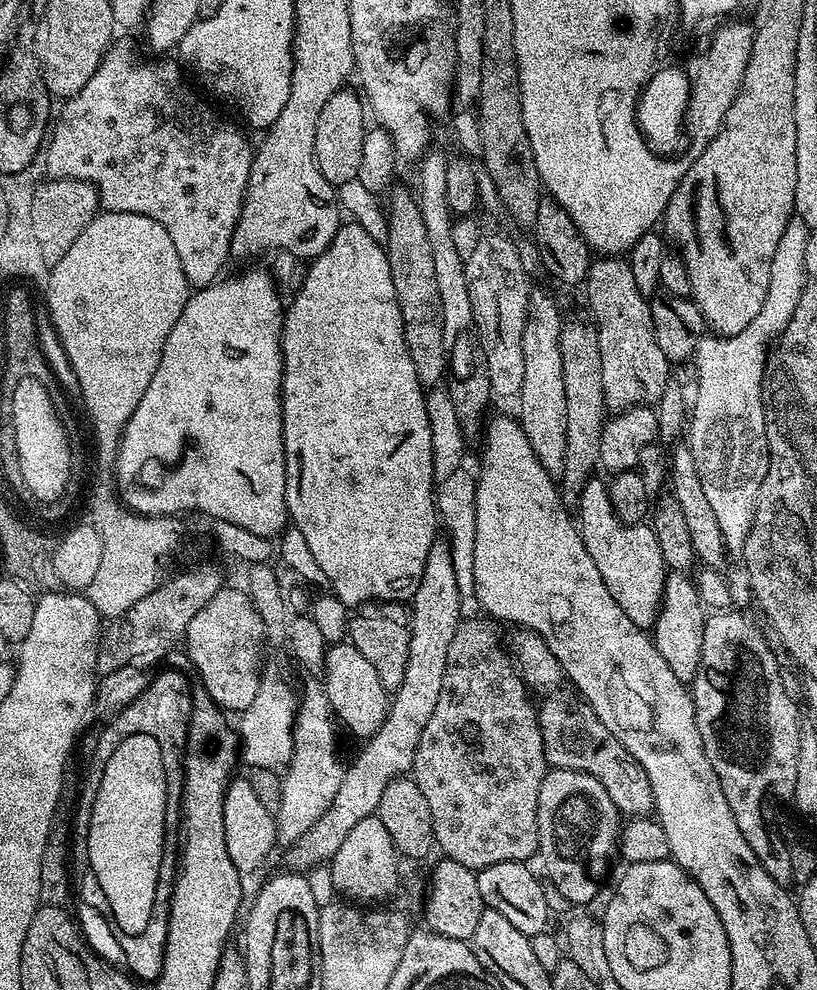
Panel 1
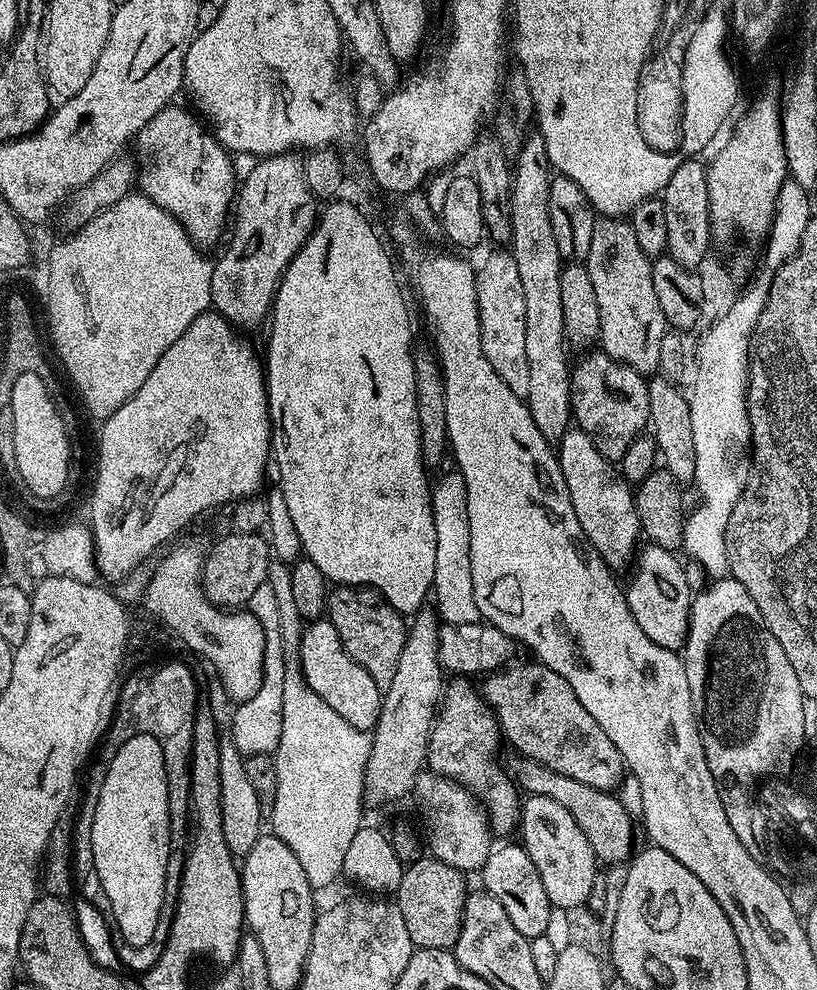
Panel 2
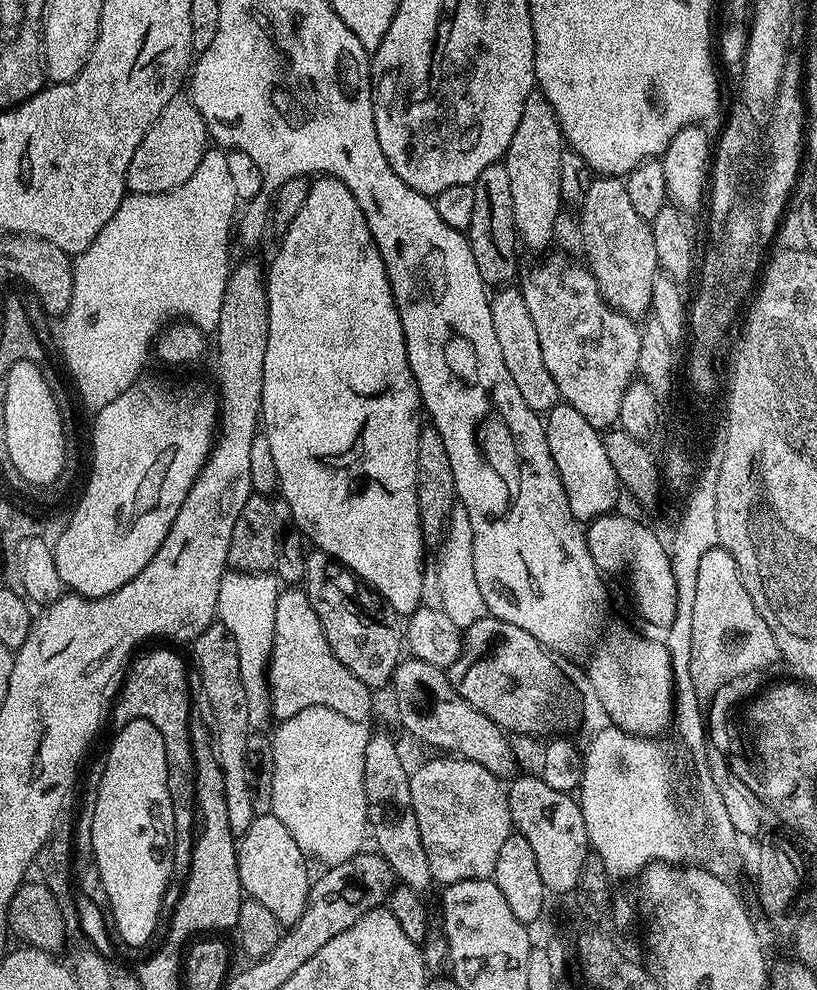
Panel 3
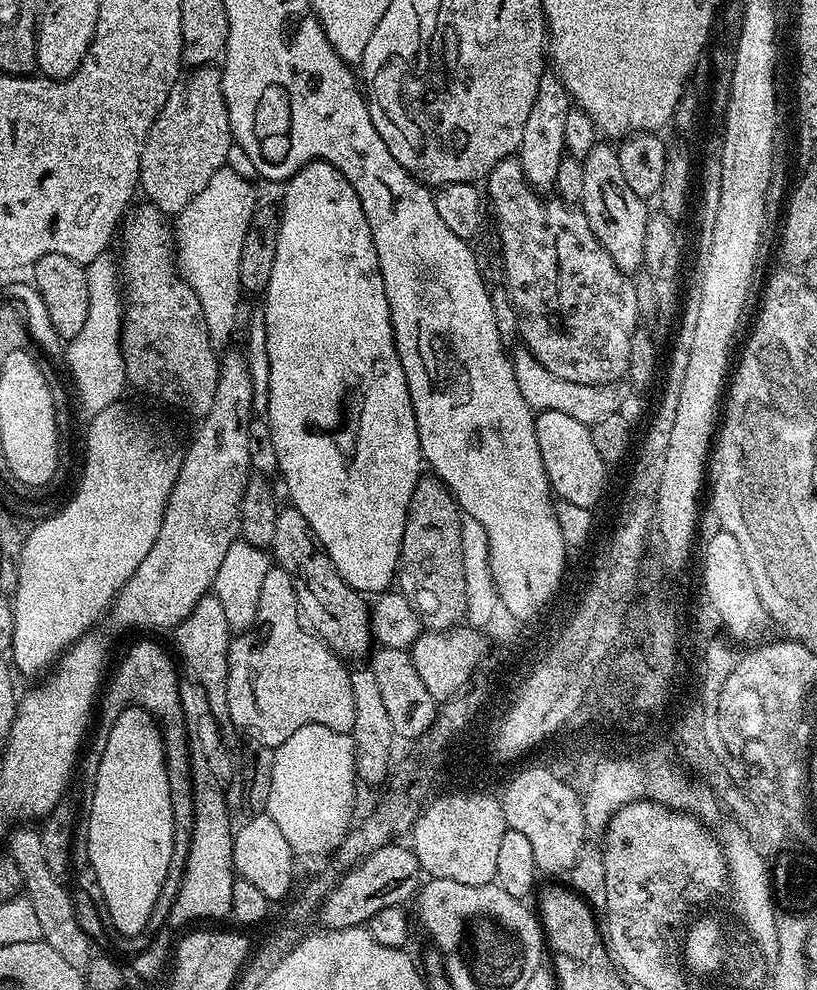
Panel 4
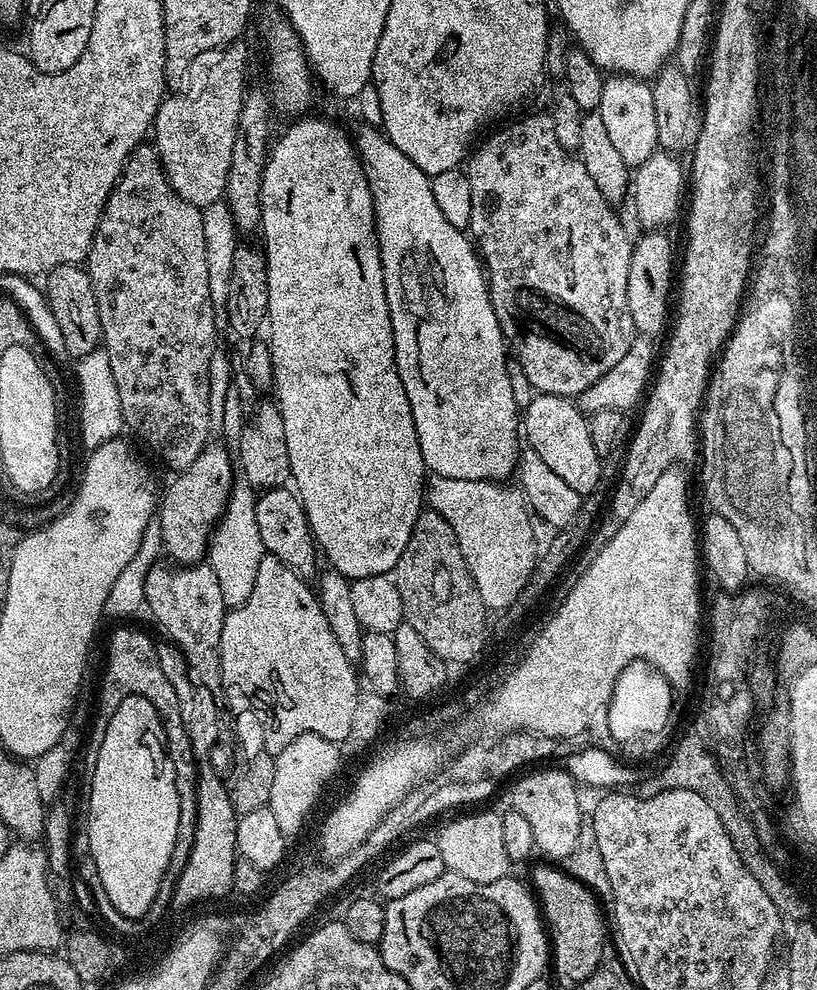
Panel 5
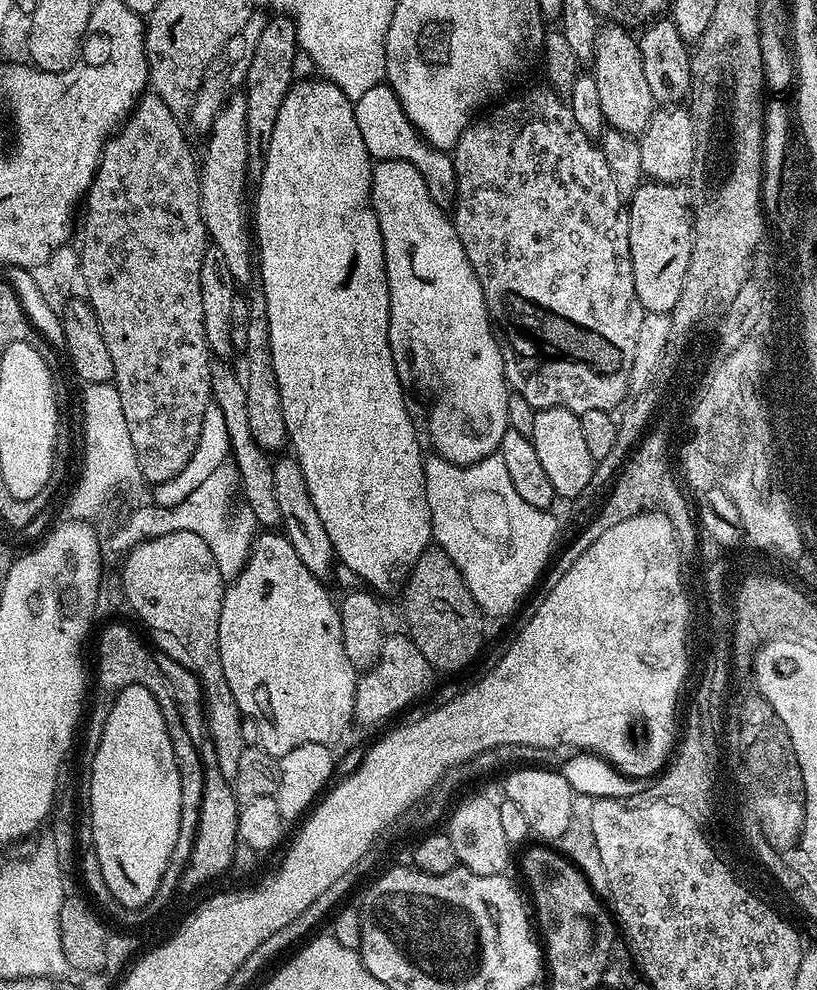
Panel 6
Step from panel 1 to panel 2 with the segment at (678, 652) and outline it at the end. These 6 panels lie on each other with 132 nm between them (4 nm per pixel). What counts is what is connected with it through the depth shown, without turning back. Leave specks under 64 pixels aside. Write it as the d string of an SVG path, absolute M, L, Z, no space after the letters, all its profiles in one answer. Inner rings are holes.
M651 542L645 545L645 548L643 545L635 553L636 573L633 574L632 581L626 584L630 614L634 614L634 622L642 626L642 631L646 638L650 638L650 642L658 642L658 646L663 648L683 649L684 639L688 636L694 591L687 585L684 564L676 557L677 553L673 549Z

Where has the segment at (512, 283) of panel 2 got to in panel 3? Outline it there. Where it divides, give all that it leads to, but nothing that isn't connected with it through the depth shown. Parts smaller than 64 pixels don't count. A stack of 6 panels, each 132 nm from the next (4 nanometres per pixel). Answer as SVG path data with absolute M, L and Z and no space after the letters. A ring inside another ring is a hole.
M500 286L491 293L490 318L494 320L494 335L498 338L498 347L502 349L506 370L510 370L526 406L533 408L537 414L546 414L556 404L561 403L560 391L558 386L554 386L554 378L550 378L550 370L546 370L542 362L538 330L534 330L530 310L526 310L526 298L522 298L519 287Z

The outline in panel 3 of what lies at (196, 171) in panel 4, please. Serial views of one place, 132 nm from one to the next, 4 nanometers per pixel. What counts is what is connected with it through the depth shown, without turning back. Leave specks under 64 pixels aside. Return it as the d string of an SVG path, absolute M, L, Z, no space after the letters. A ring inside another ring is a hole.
M178 94L158 114L150 130L138 142L138 150L134 150L134 158L130 158L128 172L124 182L129 193L162 194L174 190L174 186L182 186L194 170L202 162L205 152L210 147L210 137L206 130L206 122L202 122L202 114L192 105L187 95Z

